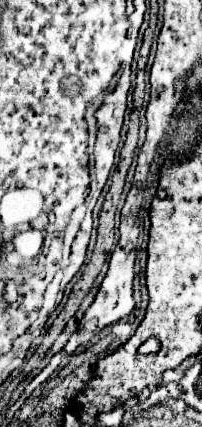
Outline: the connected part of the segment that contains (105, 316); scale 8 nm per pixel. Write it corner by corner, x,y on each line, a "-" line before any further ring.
121,220
121,226
119,226
119,244
117,248
113,250
111,254
111,260
109,260
109,270
99,286
99,292
95,296
95,302
85,310
81,322
77,328
77,332
73,333
67,344
63,347
63,350
55,354
52,357
47,366
32,380
30,389
34,389
36,382
43,380
45,382
59,367
68,355
72,355
79,346
86,344
90,341
95,334
99,334
105,326
109,324
115,324
119,322
121,318
127,318
131,314
131,310
135,308
135,300
133,300
133,264
135,264
135,254
137,254
137,240
135,236
139,236
139,228
135,228
135,224
131,224
131,220

